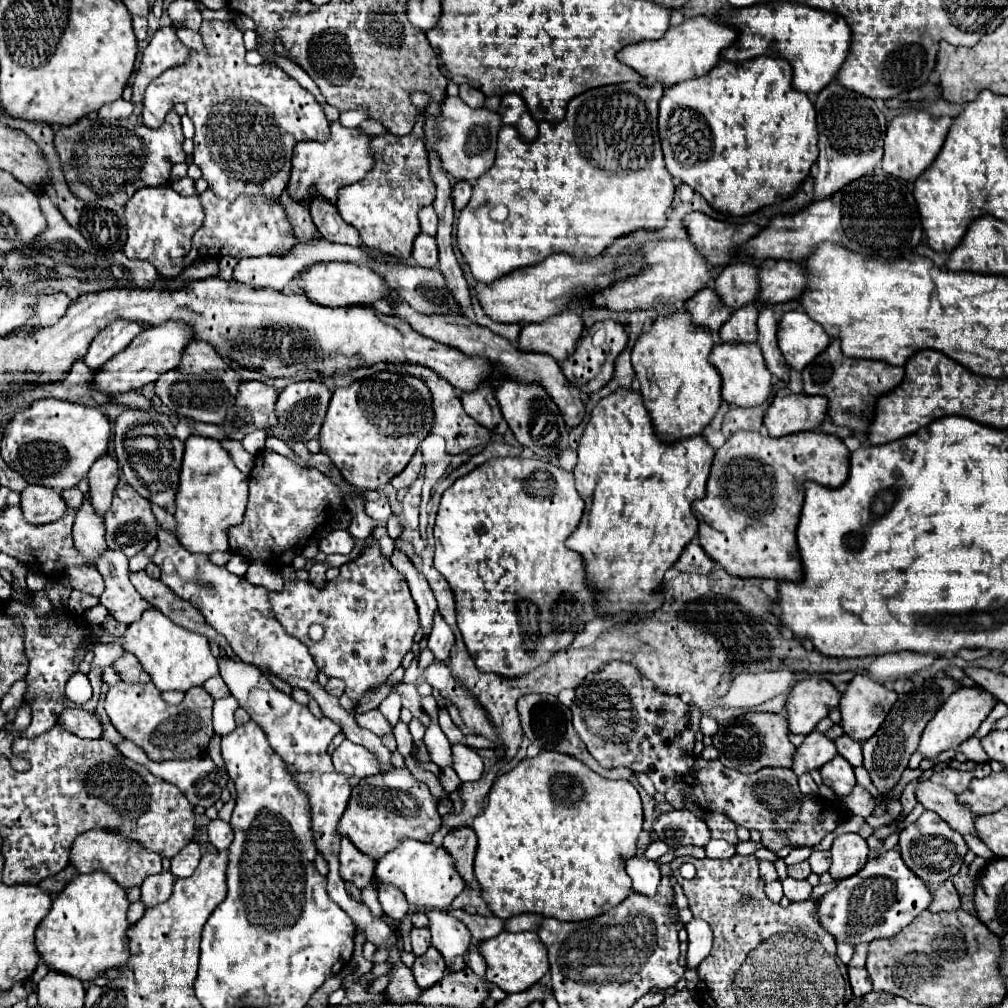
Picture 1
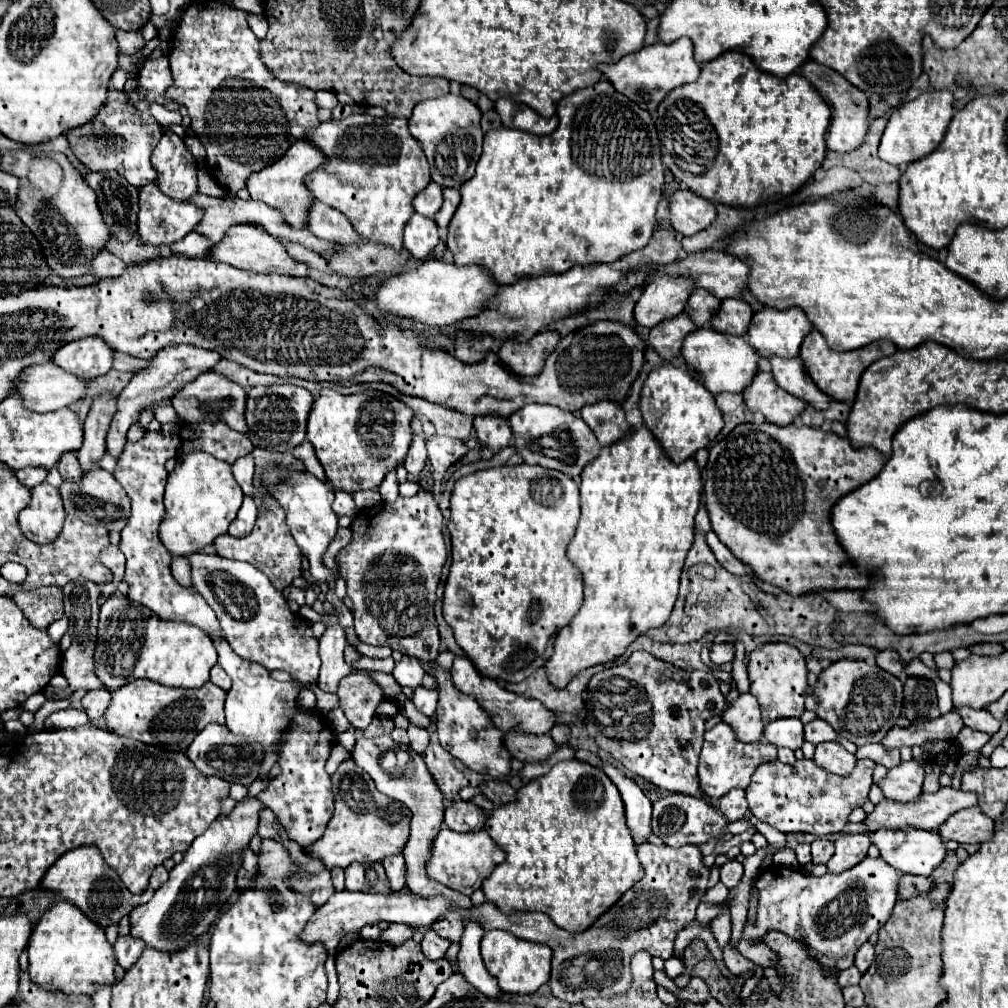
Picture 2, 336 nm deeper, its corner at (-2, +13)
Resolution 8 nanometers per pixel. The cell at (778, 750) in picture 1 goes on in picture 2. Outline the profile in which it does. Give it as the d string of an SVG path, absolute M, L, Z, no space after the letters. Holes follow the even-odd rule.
M749 692L741 694L735 702L729 704L729 708L723 712L723 720L729 720L729 726L741 742L753 744L763 738L765 722L761 716L761 708L755 696Z

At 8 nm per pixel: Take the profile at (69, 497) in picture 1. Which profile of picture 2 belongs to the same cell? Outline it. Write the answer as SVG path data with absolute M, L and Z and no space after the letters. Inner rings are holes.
M65 454L59 460L57 468L59 468L59 474L63 476L63 480L67 480L67 482L79 482L83 478L83 470L81 470L75 454Z

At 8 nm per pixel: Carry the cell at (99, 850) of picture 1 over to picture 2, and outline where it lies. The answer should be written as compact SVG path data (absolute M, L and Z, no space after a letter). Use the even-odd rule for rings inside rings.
M89 844L89 846L79 846L73 848L69 852L63 854L63 858L59 858L51 870L47 870L41 886L47 890L57 892L61 898L73 902L75 906L79 906L83 912L87 912L87 916L91 920L95 920L99 926L107 928L113 922L119 922L125 914L129 914L133 908L137 908L139 904L145 904L151 900L151 894L167 880L167 870L165 866L157 866L151 874L149 886L145 892L141 894L133 894L125 888L125 884L121 882L121 878L117 876L117 872L101 858L101 852L97 846Z

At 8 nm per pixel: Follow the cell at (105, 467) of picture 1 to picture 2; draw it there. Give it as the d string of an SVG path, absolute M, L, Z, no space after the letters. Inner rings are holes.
M167 346L163 350L159 350L151 360L147 368L141 368L139 372L133 374L133 378L129 380L129 384L119 392L117 396L117 412L111 420L109 432L107 432L107 452L111 456L119 456L125 448L127 442L127 430L139 420L139 414L145 408L153 408L159 406L167 400L171 400L185 384L193 382L199 374L209 372L217 362L221 360L219 354L211 352L211 350L203 350L197 346Z

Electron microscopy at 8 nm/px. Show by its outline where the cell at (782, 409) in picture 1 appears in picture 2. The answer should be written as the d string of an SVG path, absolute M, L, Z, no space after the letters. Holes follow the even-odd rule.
M757 372L751 386L745 388L743 400L751 412L761 412L767 422L789 426L807 408L807 402L781 390L769 372Z

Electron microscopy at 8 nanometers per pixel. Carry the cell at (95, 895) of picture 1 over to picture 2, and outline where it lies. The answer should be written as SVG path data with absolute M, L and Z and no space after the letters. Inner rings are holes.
M61 900L51 906L37 922L29 946L29 976L33 982L49 990L63 990L65 994L91 994L93 984L115 984L115 950L107 942L105 930L97 926L83 910Z

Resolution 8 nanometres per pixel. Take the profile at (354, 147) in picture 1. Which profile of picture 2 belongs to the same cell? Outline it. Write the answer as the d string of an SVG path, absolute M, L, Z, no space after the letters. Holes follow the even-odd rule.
M301 138L291 146L291 150L287 150L283 158L279 158L279 162L263 168L259 174L251 174L251 178L247 178L247 190L253 200L261 200L271 208L281 210L281 214L287 218L287 222L291 222L291 226L305 228L311 204L315 200L305 184L305 176L325 164L327 164L327 156L313 142Z

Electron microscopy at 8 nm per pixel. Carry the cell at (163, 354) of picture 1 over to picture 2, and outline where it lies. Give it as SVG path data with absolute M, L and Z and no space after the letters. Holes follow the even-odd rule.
M47 362L29 366L19 378L19 390L27 408L35 412L53 412L79 402L87 394L89 382L81 376Z

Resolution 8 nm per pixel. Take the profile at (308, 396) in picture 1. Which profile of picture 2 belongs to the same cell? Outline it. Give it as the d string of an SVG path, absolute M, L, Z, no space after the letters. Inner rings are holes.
M255 386L247 394L247 436L253 446L269 452L291 452L305 440L307 416L313 406L309 390L299 386Z

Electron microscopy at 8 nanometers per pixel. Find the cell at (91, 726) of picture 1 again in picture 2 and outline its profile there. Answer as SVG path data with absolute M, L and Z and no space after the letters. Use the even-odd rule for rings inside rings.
M91 690L91 692L87 692L87 696L81 700L81 704L83 704L83 710L87 712L87 716L89 716L91 720L99 720L99 718L103 716L103 712L107 710L109 700L111 700L109 690Z

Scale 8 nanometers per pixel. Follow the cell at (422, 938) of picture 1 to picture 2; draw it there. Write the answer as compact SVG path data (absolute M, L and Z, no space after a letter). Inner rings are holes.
M431 928L425 932L425 936L423 936L423 940L421 940L421 950L423 950L423 954L425 954L429 960L439 960L439 958L443 958L449 946L451 946L451 944L449 944L445 938L439 938Z

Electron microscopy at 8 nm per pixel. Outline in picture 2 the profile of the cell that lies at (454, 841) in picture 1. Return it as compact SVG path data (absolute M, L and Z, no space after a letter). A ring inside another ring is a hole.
M455 800L445 808L445 824L455 832L479 832L485 824L485 814L473 802Z

